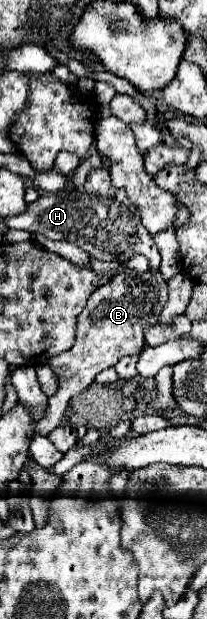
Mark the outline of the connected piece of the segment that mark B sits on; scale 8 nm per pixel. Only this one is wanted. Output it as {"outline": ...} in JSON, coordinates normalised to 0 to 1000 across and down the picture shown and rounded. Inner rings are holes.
{"outline":[[[700,439],[643,456],[604,456],[594,443],[565,443],[527,459],[488,462],[440,475],[411,501],[372,514],[362,559],[237,582],[237,591],[285,614],[285,633],[237,643],[227,669],[198,682],[179,682],[188,704],[227,704],[295,685],[343,640],[411,630],[488,598],[556,591],[594,575],[643,575],[681,569],[681,562],[700,559],[691,536],[768,520],[768,507],[797,488],[807,488],[807,459],[768,439],[758,443]]]}

